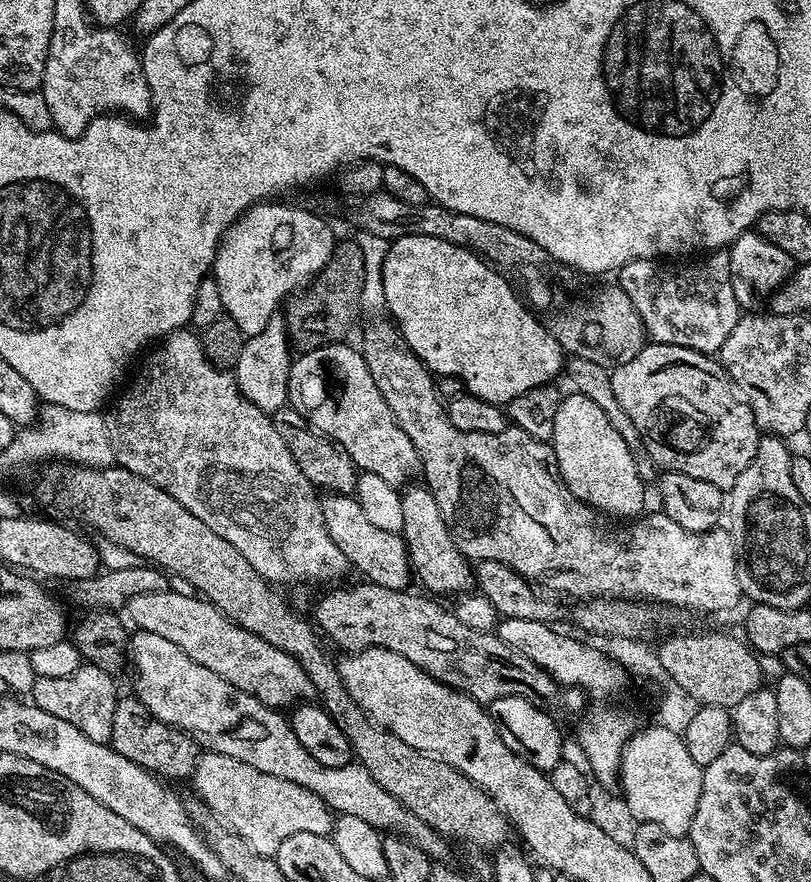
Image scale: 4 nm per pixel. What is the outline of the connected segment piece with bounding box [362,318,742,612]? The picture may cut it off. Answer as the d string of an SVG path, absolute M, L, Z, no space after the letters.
M388 318L383 319L374 321L364 332L364 345L362 345L364 361L370 374L374 377L374 383L378 385L378 390L382 390L382 398L386 398L386 406L390 406L396 419L396 425L402 430L406 430L406 438L410 438L410 442L414 442L414 450L418 450L420 455L423 483L434 494L434 502L438 502L438 510L442 514L458 550L467 556L469 561L502 562L502 566L510 566L523 580L527 580L537 589L543 590L545 588L546 591L557 592L560 596L573 596L573 601L576 602L591 600L597 596L606 596L622 600L646 600L655 602L660 606L670 604L674 608L689 608L692 612L728 612L731 608L739 606L740 600L742 601L742 593L736 569L736 547L734 546L734 538L727 527L717 526L711 528L709 532L682 530L682 526L678 526L678 522L674 522L674 518L670 518L663 510L655 510L656 512L650 513L651 511L649 511L631 522L621 523L624 524L621 528L607 528L604 525L606 523L605 517L588 504L574 498L574 494L570 494L570 490L560 479L556 471L556 456L552 453L551 443L538 438L530 438L530 434L511 426L502 430L502 434L474 434L455 428L444 415L444 404L440 400L438 384L433 373L429 372L421 360L401 343L400 329L396 327L395 323Z

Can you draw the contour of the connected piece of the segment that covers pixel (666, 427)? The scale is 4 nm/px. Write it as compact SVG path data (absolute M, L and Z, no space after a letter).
M648 342L638 358L626 362L626 366L611 369L610 375L614 398L630 414L646 450L663 471L690 474L690 478L702 478L702 482L714 482L721 490L730 490L738 482L738 474L750 466L760 445L762 429L756 425L747 400L740 395L719 359L686 346Z

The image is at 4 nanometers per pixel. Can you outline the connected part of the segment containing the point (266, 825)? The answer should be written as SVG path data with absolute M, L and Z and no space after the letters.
M203 751L197 757L190 782L215 816L221 819L219 821L263 856L275 857L278 846L282 846L282 841L290 838L290 834L329 835L330 809L318 794L310 794L310 790L298 786L298 782L262 774L262 770L238 758Z

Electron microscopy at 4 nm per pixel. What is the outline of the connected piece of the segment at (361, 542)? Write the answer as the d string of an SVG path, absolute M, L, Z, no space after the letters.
M325 495L320 501L320 509L334 546L342 550L349 565L353 569L357 568L367 583L386 586L390 590L405 590L411 585L408 583L413 583L414 573L411 564L408 563L408 548L404 545L403 535L399 532L381 530L379 526L371 524L366 519L364 511L360 509L355 495Z

